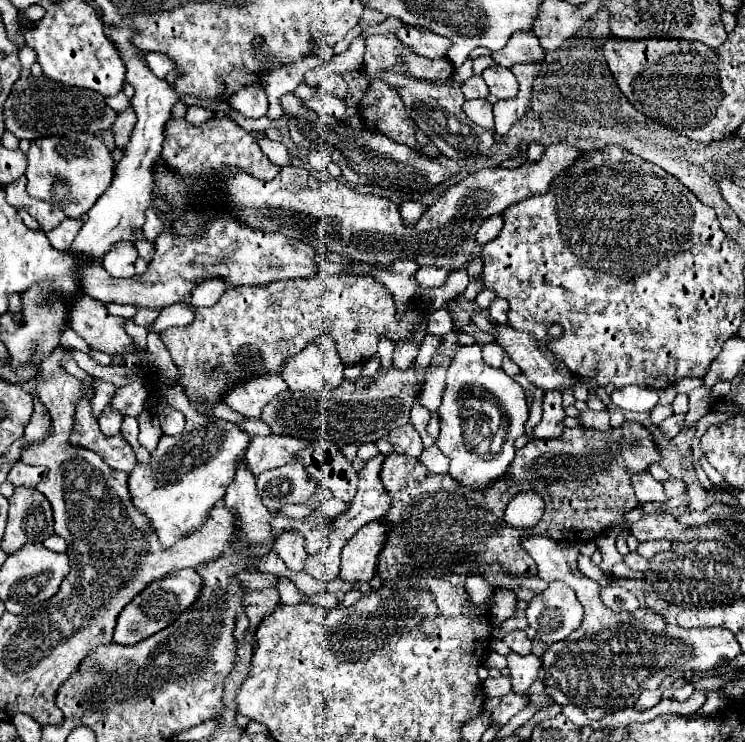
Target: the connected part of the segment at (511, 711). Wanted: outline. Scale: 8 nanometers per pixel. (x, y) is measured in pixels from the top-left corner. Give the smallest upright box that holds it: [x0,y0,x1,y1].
[492,692,528,726]

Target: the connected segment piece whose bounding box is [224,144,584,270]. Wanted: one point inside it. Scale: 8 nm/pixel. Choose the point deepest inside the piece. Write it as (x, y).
(329, 215)

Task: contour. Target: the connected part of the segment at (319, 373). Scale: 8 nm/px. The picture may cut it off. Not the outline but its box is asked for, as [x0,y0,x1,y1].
[280,336,344,390]

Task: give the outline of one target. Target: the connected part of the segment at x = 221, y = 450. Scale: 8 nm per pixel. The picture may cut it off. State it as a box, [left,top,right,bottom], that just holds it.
[128,404,250,550]

